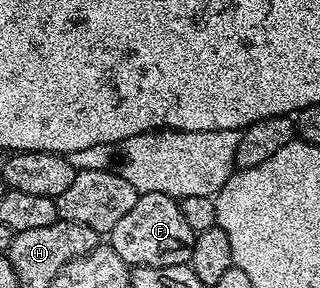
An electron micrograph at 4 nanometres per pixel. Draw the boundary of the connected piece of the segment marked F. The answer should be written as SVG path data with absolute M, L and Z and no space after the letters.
M145 192L133 202L117 226L109 234L109 243L129 266L181 266L190 265L196 232L185 222L181 206L169 194Z

